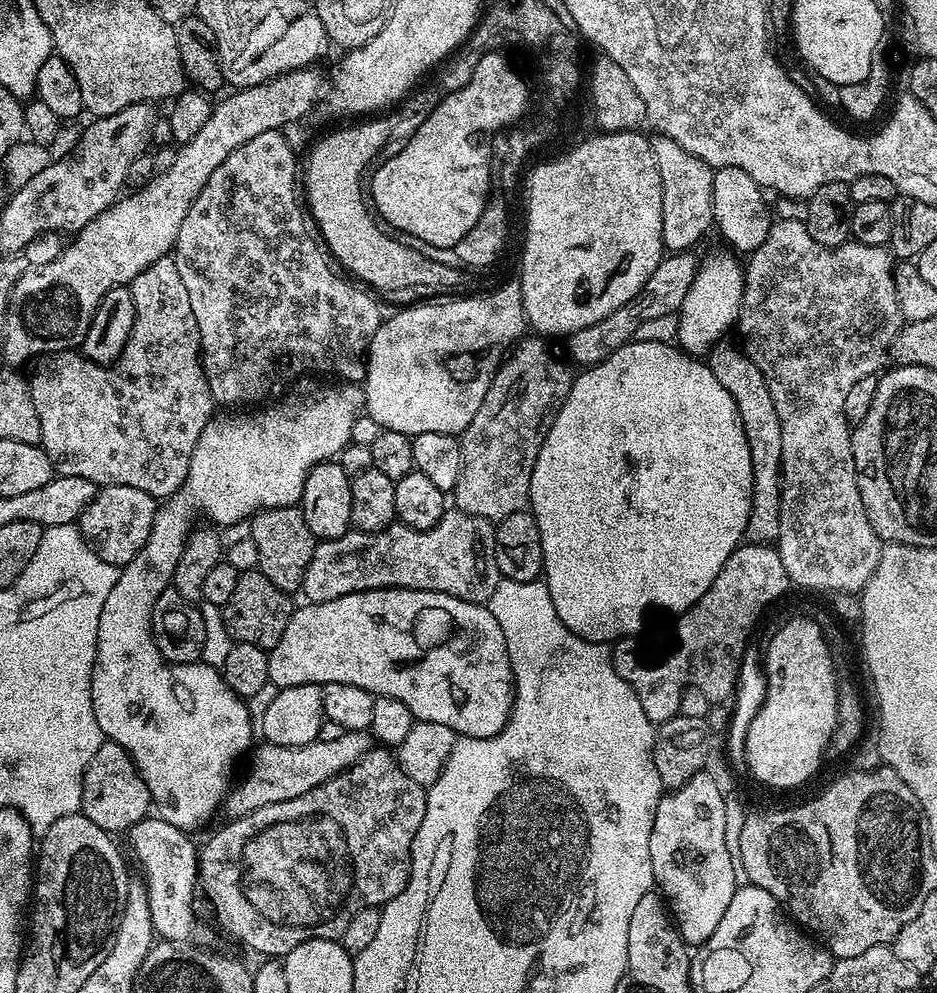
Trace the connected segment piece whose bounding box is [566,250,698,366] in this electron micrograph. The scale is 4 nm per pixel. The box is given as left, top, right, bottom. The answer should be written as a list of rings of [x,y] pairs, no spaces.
[[[689,250],[665,255],[654,270],[654,274],[650,274],[644,291],[637,294],[635,300],[614,310],[614,314],[606,314],[602,322],[594,322],[594,326],[585,326],[583,330],[573,332],[567,337],[569,356],[567,359],[573,365],[580,364],[579,366],[591,366],[602,362],[610,358],[610,354],[614,354],[614,350],[618,350],[622,345],[631,344],[635,340],[635,331],[638,330],[638,326],[642,326],[642,322],[650,318],[662,318],[662,314],[679,313],[682,302],[696,277],[698,267],[696,254],[695,251]]]

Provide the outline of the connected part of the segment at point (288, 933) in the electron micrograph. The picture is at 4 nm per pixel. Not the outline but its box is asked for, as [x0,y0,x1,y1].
[198,746,427,958]

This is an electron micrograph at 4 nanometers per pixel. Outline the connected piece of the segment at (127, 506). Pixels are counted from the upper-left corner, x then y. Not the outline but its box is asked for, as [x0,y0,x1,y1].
[78,484,158,566]

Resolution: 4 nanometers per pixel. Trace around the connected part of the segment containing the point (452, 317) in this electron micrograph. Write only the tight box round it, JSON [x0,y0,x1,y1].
[362,283,526,437]

